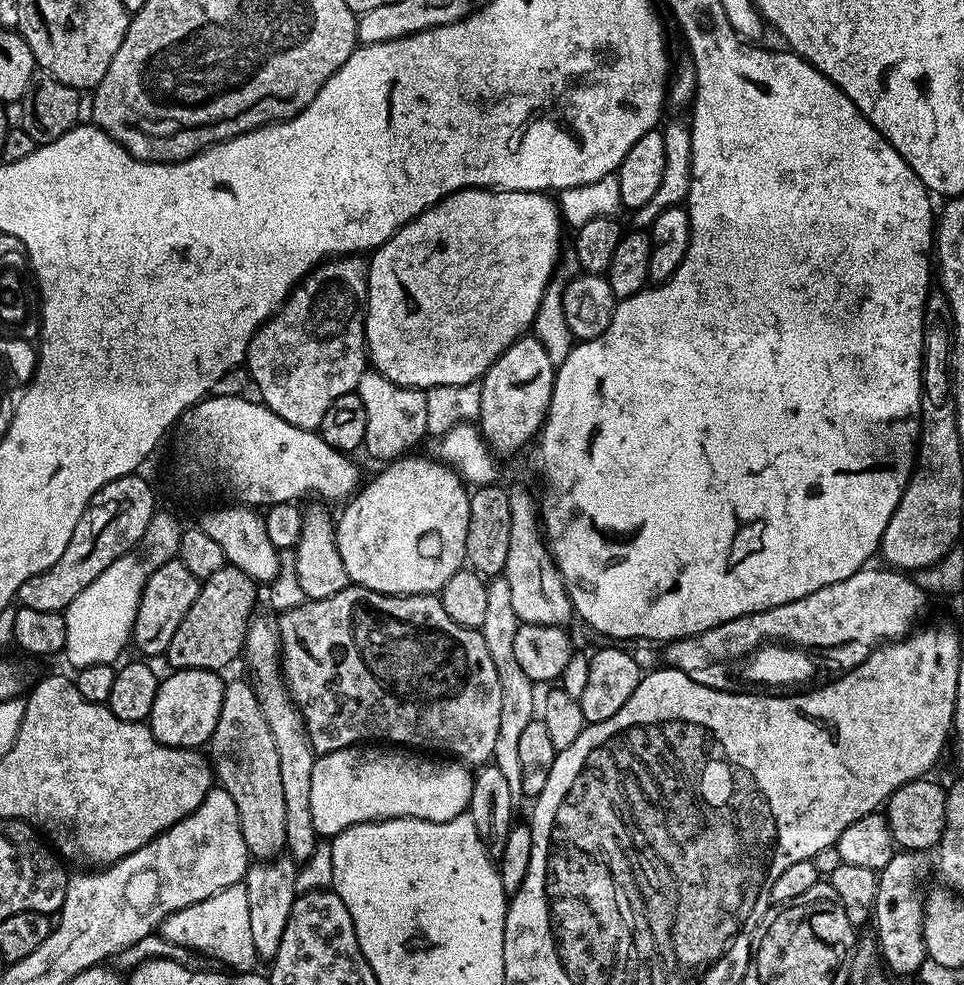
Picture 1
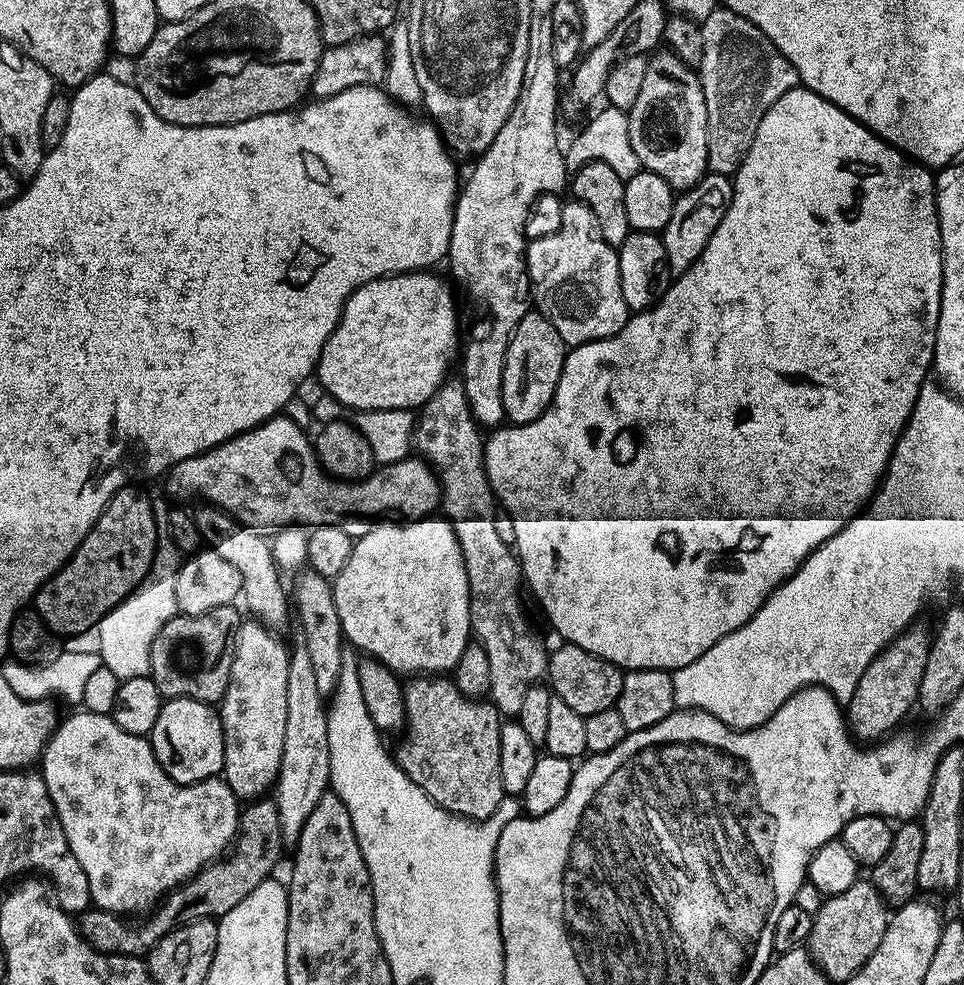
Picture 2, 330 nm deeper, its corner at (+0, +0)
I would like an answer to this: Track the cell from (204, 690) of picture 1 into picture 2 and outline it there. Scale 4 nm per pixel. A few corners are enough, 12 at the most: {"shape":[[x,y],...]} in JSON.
{"shape":[[190,698],[161,703],[150,733],[175,784],[224,770],[217,709]]}

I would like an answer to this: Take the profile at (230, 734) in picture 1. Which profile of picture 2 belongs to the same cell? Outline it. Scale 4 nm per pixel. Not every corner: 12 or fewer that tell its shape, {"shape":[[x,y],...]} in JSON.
{"shape":[[248,618],[218,705],[223,783],[244,802],[280,775],[289,649]]}

